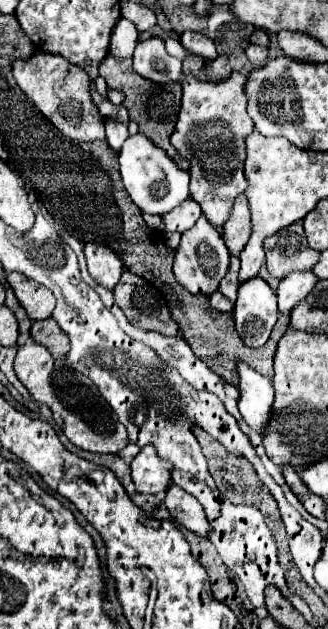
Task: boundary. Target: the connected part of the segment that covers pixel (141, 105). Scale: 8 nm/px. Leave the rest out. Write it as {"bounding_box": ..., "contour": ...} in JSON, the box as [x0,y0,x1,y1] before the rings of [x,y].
{"bounding_box":[99,56,183,164],"contour":[[[105,56],[105,60],[99,64],[99,76],[105,78],[107,86],[119,88],[125,94],[123,106],[129,110],[129,120],[139,124],[139,132],[145,134],[151,142],[159,144],[177,164],[183,160],[177,150],[169,144],[169,136],[173,132],[177,112],[179,112],[179,100],[181,100],[181,82],[165,82],[165,84],[155,84],[143,76],[139,76],[131,68],[131,60],[115,60],[113,56]]]}

